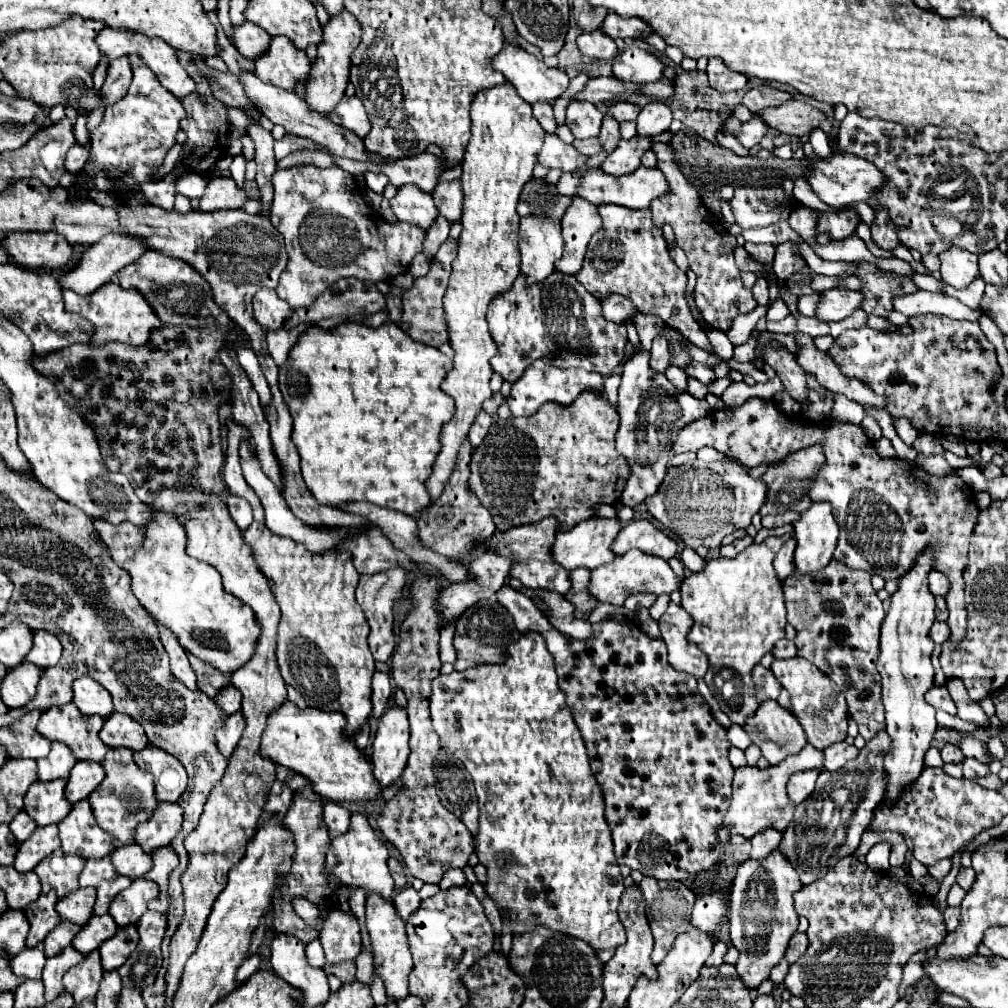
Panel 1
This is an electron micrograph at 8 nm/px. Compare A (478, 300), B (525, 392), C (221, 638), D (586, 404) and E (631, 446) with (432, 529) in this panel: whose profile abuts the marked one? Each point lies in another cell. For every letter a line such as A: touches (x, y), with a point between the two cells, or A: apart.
A: touches (451, 468)
B: apart
C: apart
D: touches (477, 496)
E: apart

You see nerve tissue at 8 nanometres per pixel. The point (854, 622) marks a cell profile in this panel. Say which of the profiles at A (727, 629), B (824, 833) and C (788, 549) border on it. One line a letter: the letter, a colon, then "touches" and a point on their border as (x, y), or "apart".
A: touches (785, 602)
B: touches (875, 734)
C: touches (788, 575)

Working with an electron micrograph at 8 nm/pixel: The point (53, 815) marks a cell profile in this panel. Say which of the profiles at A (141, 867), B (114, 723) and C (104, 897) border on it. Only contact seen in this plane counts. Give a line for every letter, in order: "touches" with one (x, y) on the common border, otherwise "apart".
A: apart
B: apart
C: apart

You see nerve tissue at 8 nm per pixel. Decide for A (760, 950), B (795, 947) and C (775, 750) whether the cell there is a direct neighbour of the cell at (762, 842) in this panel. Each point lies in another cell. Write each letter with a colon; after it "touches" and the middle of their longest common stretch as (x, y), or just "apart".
A: touches (763, 858)
B: apart
C: apart

